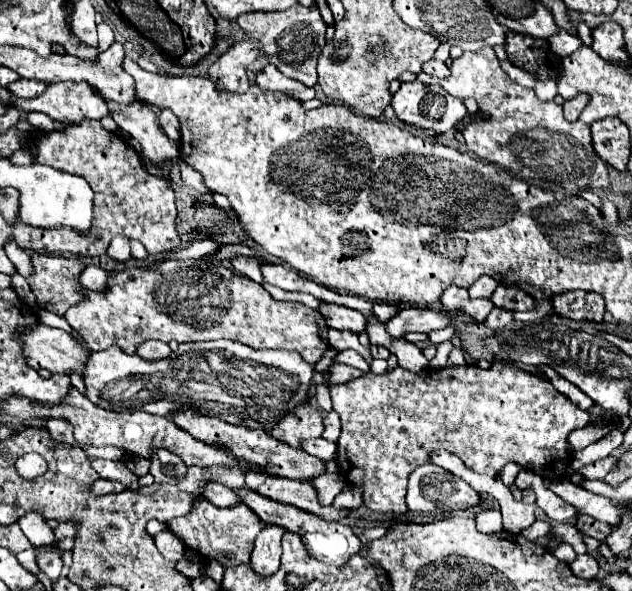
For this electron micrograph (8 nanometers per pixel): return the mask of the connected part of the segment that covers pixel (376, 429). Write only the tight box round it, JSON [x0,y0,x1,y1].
[329,361,591,513]

